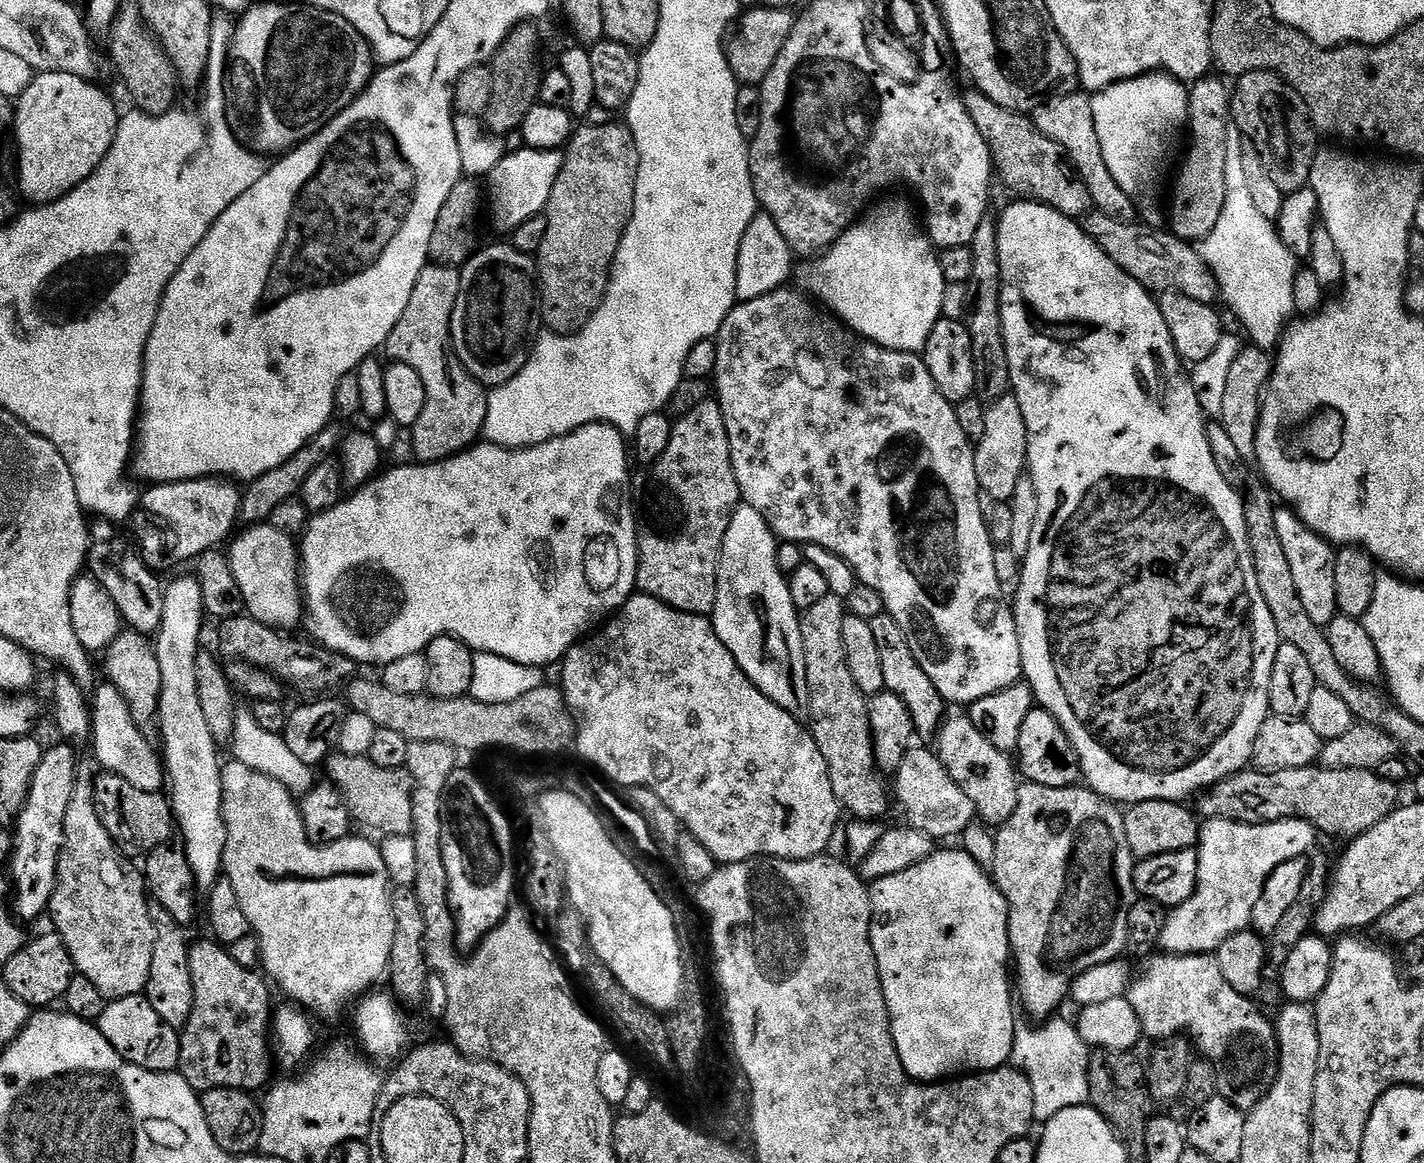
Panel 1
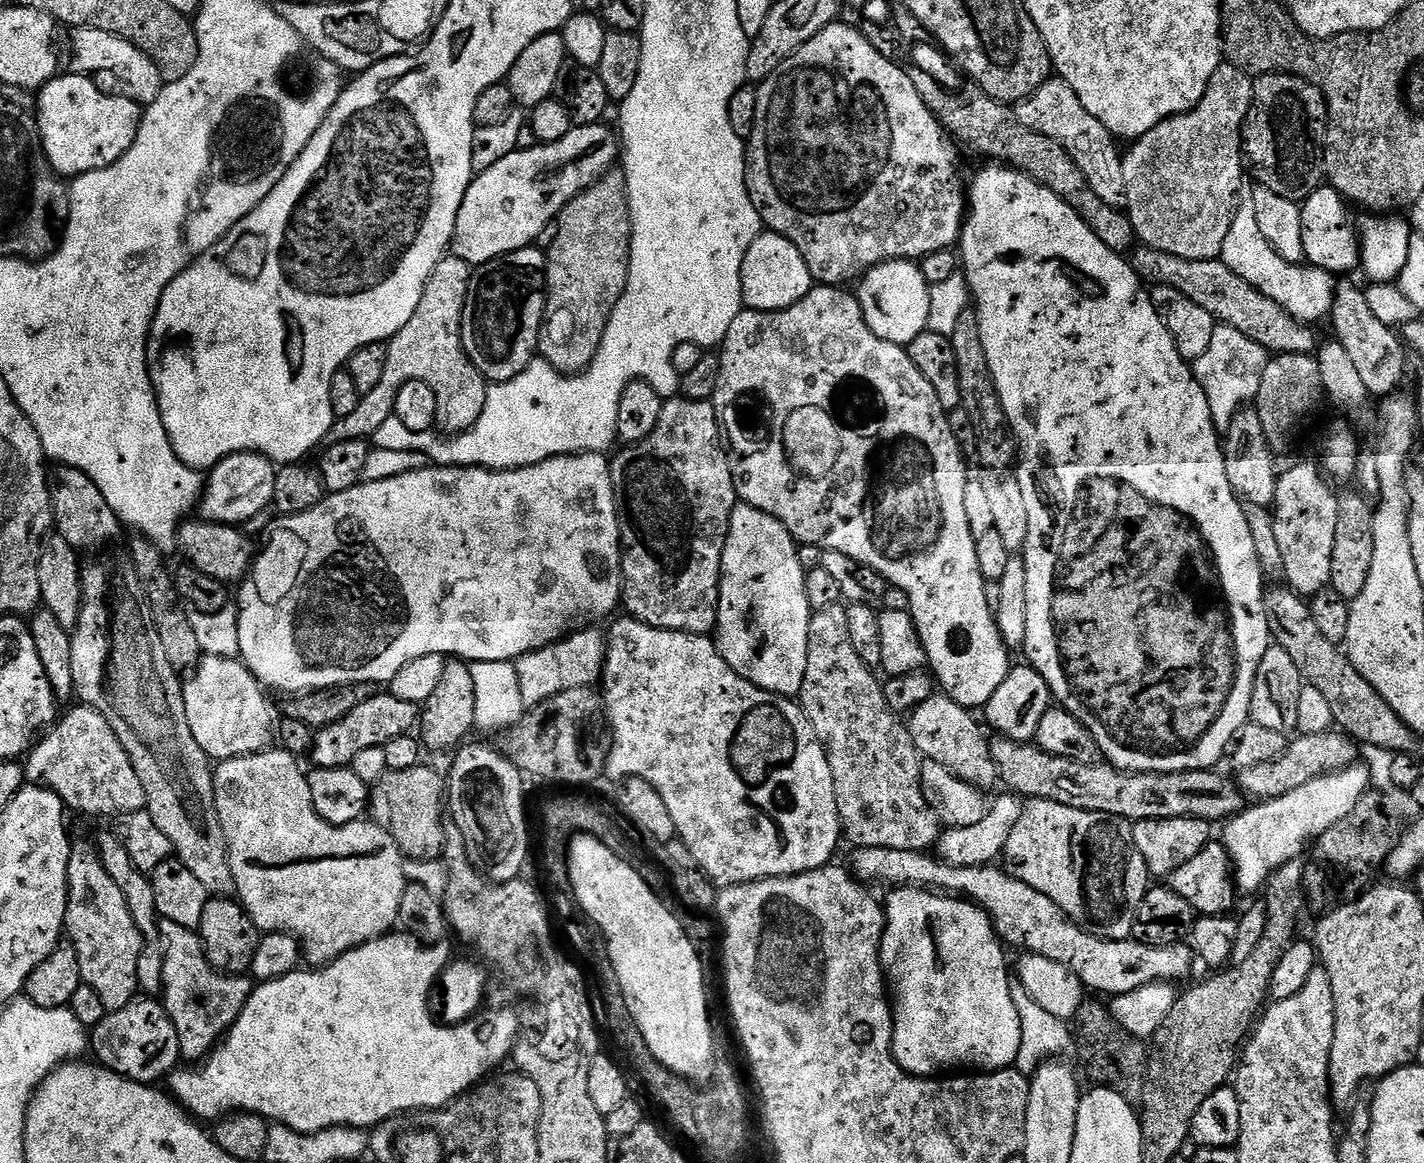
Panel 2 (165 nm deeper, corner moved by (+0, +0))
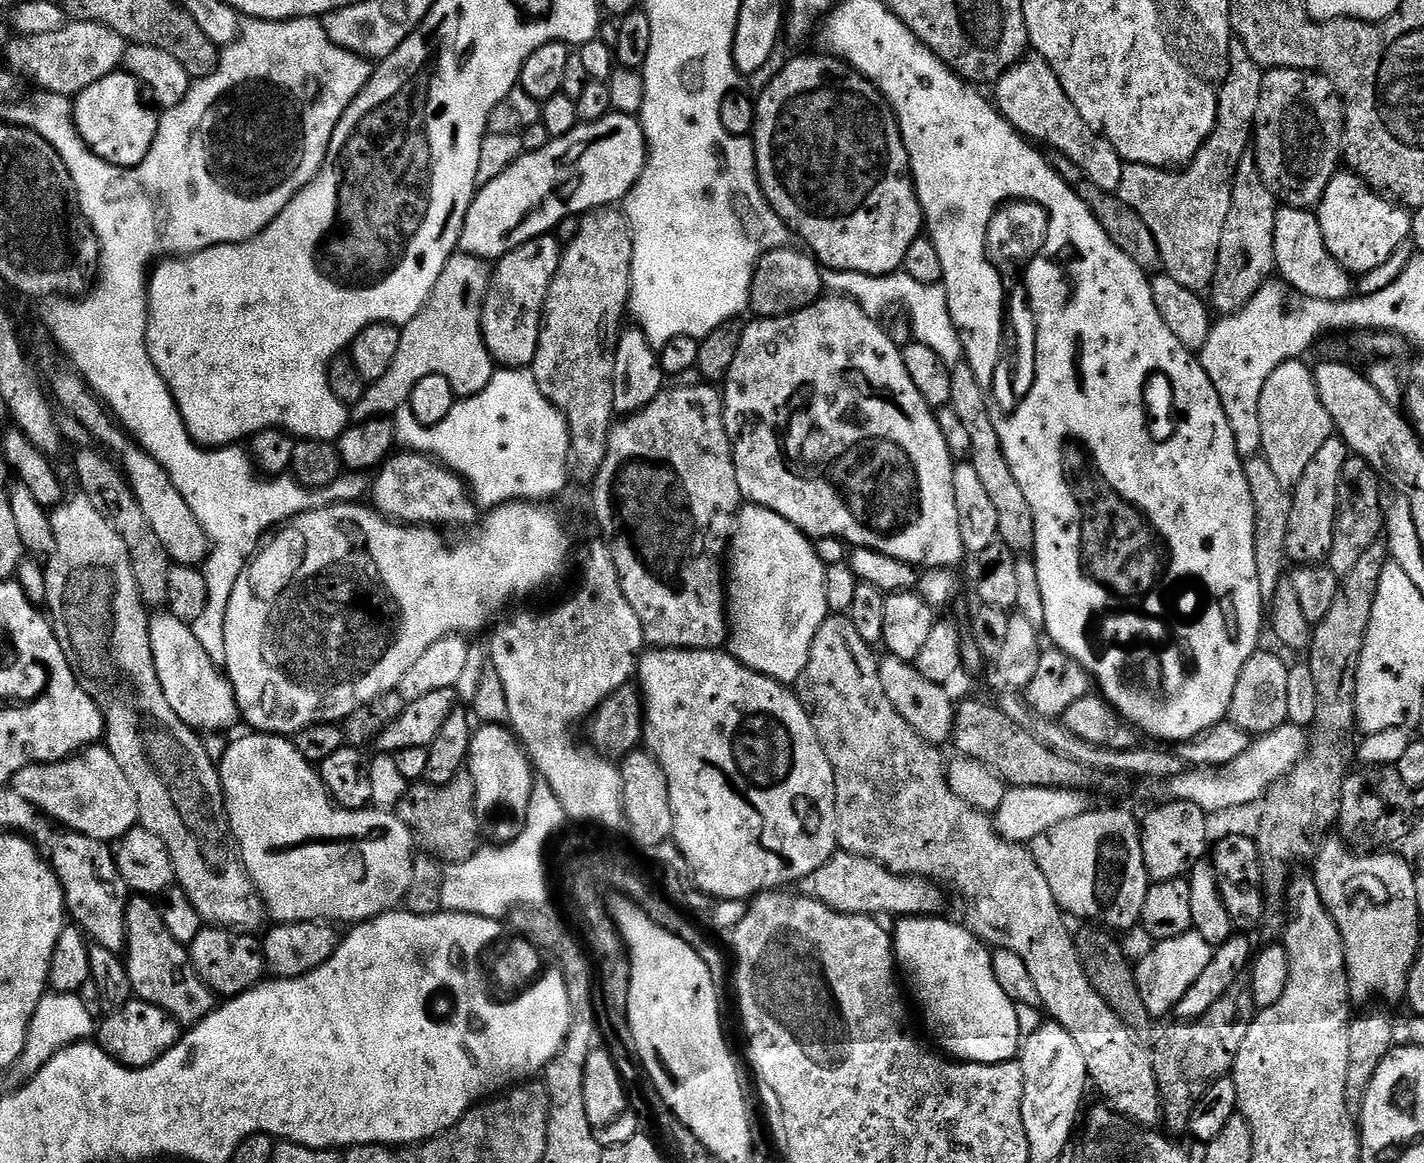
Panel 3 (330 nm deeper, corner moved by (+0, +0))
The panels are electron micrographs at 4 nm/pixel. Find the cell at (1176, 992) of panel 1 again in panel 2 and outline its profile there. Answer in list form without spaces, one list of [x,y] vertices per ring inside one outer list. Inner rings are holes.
[[[856,848],[853,851],[850,871],[857,880],[869,882],[877,880],[880,884],[888,886],[911,886],[913,888],[926,888],[935,890],[940,894],[951,894],[977,904],[980,909],[992,919],[996,934],[1005,945],[1013,944],[1016,948],[1024,948],[1025,953],[1034,956],[1045,956],[1062,966],[1066,966],[1083,982],[1085,989],[1096,992],[1105,992],[1108,998],[1130,994],[1130,990],[1138,990],[1147,984],[1157,982],[1176,982],[1179,976],[1184,976],[1194,965],[1194,953],[1187,943],[1181,942],[1170,946],[1150,946],[1140,940],[1107,940],[1105,936],[1095,936],[1087,928],[1069,920],[1068,916],[1057,904],[1050,902],[1046,894],[1038,894],[1034,886],[1026,886],[1018,878],[1014,878],[1003,867],[983,864],[982,866],[950,866],[940,863],[935,855],[928,852],[911,852],[910,850],[894,850],[893,848]]]

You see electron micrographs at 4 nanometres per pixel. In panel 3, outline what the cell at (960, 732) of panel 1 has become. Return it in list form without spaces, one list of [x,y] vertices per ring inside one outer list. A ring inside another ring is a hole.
[[[885,655],[880,660],[880,677],[882,690],[886,690],[886,698],[890,698],[890,706],[910,722],[916,733],[930,744],[944,746],[952,735],[952,722],[956,719],[956,704],[948,697],[949,689],[943,684],[935,684],[922,674],[918,674],[915,663],[900,660],[896,656]]]

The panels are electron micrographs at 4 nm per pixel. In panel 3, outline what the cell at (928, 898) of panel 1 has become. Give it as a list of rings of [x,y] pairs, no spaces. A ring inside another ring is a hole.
[[[906,916],[895,921],[894,955],[899,971],[908,979],[916,1004],[924,1015],[924,1024],[940,1043],[939,1051],[951,1059],[966,1064],[1007,1064],[1015,1061],[1022,1051],[1018,1026],[1017,1003],[998,986],[994,978],[992,952],[963,923],[940,920],[936,916]]]

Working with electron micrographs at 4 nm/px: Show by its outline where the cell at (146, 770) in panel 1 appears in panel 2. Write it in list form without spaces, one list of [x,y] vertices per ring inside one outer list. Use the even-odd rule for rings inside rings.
[[[87,706],[75,707],[65,716],[63,713],[54,727],[45,731],[39,743],[27,753],[27,779],[33,784],[51,788],[71,811],[73,808],[88,816],[116,818],[141,811],[146,805],[146,794],[122,742],[118,742],[118,734],[110,730],[110,722],[106,722],[98,710]]]

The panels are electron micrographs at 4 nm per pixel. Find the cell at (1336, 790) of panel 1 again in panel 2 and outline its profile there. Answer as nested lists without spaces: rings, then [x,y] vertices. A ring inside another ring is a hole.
[[[997,735],[989,743],[988,749],[990,754],[994,758],[994,766],[998,770],[1000,780],[1003,783],[1008,783],[1013,793],[1019,794],[1024,798],[1031,798],[1033,800],[1053,800],[1058,802],[1062,806],[1074,806],[1074,810],[1090,810],[1091,812],[1097,812],[1098,814],[1110,814],[1111,816],[1117,816],[1123,820],[1129,822],[1135,822],[1137,820],[1157,820],[1158,818],[1198,818],[1199,820],[1207,820],[1209,822],[1227,821],[1229,818],[1236,815],[1237,812],[1243,812],[1246,807],[1246,796],[1237,787],[1237,781],[1230,778],[1227,780],[1224,776],[1219,776],[1219,771],[1205,770],[1199,772],[1198,770],[1190,770],[1189,772],[1119,772],[1117,768],[1112,767],[1107,762],[1097,762],[1095,764],[1083,764],[1082,762],[1070,762],[1070,758],[1058,758],[1057,756],[1051,756],[1037,748],[1035,743],[1029,742],[1027,744],[1018,744],[1014,740],[1007,740],[1006,737]]]

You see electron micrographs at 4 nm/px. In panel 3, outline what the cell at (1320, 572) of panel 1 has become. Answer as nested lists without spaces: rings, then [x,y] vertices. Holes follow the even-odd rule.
[[[1339,438],[1322,442],[1322,447],[1318,449],[1318,454],[1314,454],[1310,466],[1306,466],[1306,474],[1302,474],[1296,487],[1291,489],[1288,505],[1290,526],[1286,530],[1286,550],[1288,560],[1293,565],[1318,564],[1327,561],[1336,529],[1336,503],[1340,475],[1349,455],[1348,447]]]

